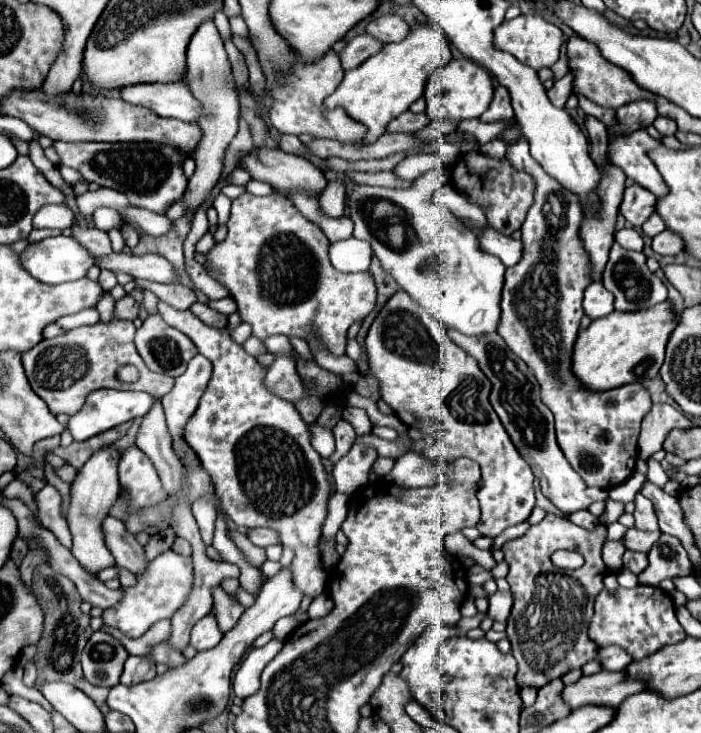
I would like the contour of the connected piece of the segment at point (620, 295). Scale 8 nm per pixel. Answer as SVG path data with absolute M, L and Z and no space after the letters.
M614 243L610 249L610 259L604 267L602 283L614 295L614 309L618 309L618 311L640 311L640 309L658 305L662 301L666 301L666 297L668 297L666 285L646 267L644 253L628 251L628 249L620 247L618 243Z

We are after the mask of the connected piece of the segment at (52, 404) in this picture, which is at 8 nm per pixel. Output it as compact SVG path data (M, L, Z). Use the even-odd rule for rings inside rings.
M112 319L108 323L98 321L90 327L78 327L68 331L66 335L54 337L54 339L42 339L38 347L30 349L26 355L22 355L22 365L28 377L30 387L38 397L42 397L48 405L48 409L56 413L74 415L88 393L96 389L132 389L132 391L144 391L152 397L162 397L174 387L174 379L164 373L152 373L140 359L134 347L134 333L136 327L132 321L118 321ZM124 365L134 365L140 373L138 381L134 383L122 383L116 377L116 371Z

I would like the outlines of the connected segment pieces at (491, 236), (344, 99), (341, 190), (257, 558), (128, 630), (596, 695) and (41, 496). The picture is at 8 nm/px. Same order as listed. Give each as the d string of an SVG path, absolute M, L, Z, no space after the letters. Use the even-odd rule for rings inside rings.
M458 217L458 221L476 235L476 239L480 241L482 251L498 257L506 267L512 267L514 263L518 263L518 259L522 255L522 243L520 241L494 231L488 225L486 227L476 227L472 221L462 219L462 217Z
M420 23L410 29L410 35L398 43L386 43L378 55L366 59L360 67L346 71L338 89L326 97L326 107L344 107L352 119L358 119L368 127L364 143L374 143L386 129L390 119L396 119L402 111L422 97L426 79L432 71L438 71L446 63L450 63L452 51L444 31L438 25Z
M340 181L328 183L324 193L318 197L318 203L322 207L320 211L334 219L342 217L344 215L344 197L346 197L346 187Z
M230 531L230 535L232 535L232 539L236 541L236 545L244 551L246 559L248 559L254 567L260 567L260 565L266 561L264 549L254 547L254 543L250 543L250 539L246 539L246 535L240 535L240 533L236 533L236 531Z
M164 551L154 561L150 561L150 571L146 571L146 575L138 575L136 587L124 589L124 599L116 607L104 611L106 625L118 627L128 637L140 637L156 621L172 617L174 611L182 607L186 595L190 593L192 577L194 577L192 557L182 557L176 551Z
M600 671L590 677L580 677L578 683L564 687L564 699L572 709L582 705L608 705L618 707L626 697L642 691L646 683L622 671Z
M46 485L42 491L36 493L36 503L38 503L38 513L40 521L46 529L50 529L64 547L72 547L72 537L66 519L62 517L62 495L54 485Z

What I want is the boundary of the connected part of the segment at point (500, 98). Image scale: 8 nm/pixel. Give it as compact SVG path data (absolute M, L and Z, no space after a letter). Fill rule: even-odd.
M496 87L496 91L494 91L494 103L480 117L480 121L492 123L492 121L508 121L508 119L514 119L514 109L510 105L510 93L508 93L506 87Z

